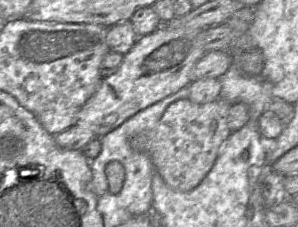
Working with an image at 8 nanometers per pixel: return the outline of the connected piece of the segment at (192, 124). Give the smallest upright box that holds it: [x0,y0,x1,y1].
[129,98,232,192]

